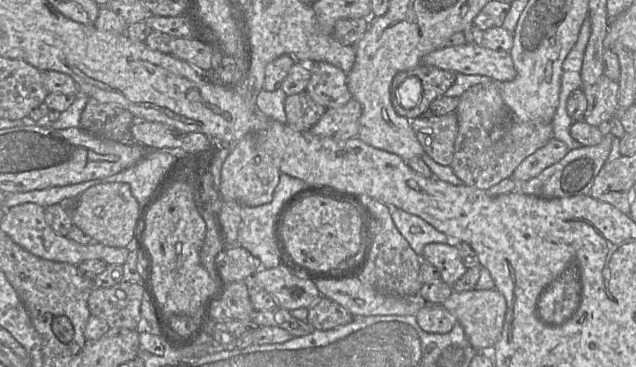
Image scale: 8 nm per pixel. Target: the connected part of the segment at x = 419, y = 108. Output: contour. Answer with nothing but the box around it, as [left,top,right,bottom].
[391,64,456,121]

